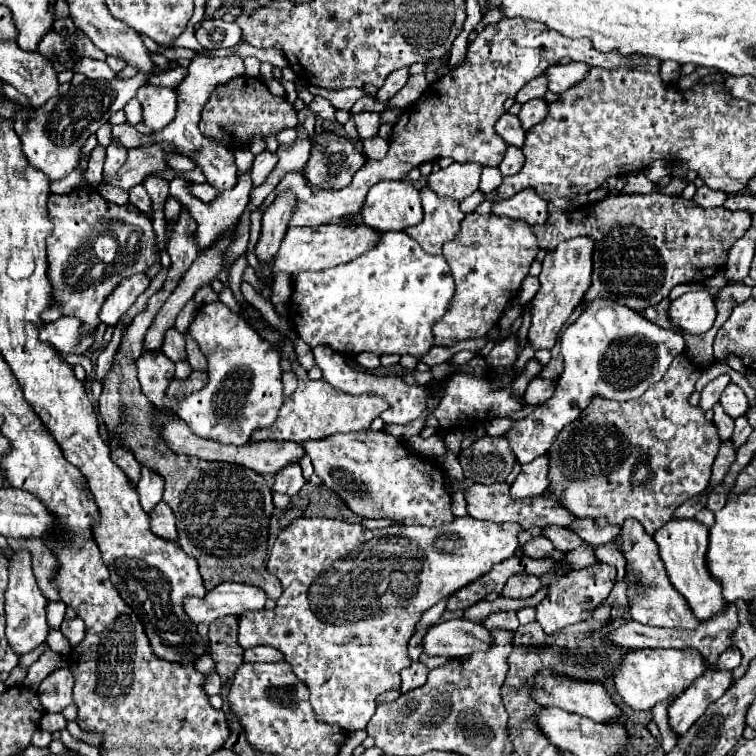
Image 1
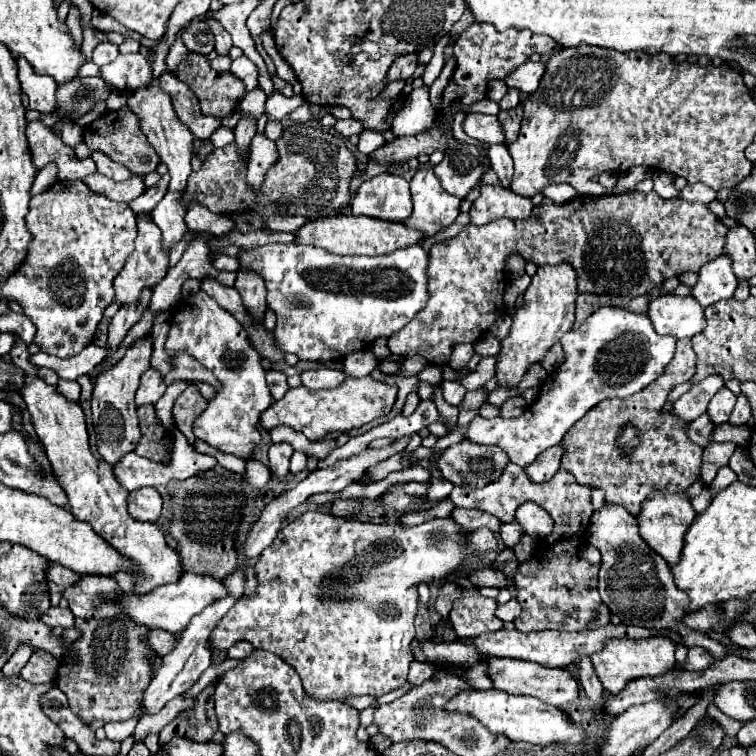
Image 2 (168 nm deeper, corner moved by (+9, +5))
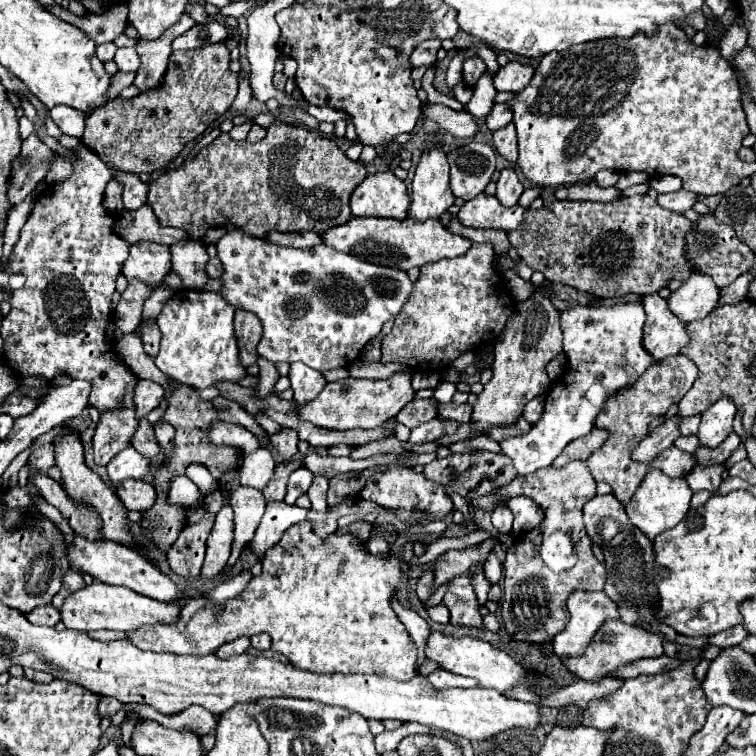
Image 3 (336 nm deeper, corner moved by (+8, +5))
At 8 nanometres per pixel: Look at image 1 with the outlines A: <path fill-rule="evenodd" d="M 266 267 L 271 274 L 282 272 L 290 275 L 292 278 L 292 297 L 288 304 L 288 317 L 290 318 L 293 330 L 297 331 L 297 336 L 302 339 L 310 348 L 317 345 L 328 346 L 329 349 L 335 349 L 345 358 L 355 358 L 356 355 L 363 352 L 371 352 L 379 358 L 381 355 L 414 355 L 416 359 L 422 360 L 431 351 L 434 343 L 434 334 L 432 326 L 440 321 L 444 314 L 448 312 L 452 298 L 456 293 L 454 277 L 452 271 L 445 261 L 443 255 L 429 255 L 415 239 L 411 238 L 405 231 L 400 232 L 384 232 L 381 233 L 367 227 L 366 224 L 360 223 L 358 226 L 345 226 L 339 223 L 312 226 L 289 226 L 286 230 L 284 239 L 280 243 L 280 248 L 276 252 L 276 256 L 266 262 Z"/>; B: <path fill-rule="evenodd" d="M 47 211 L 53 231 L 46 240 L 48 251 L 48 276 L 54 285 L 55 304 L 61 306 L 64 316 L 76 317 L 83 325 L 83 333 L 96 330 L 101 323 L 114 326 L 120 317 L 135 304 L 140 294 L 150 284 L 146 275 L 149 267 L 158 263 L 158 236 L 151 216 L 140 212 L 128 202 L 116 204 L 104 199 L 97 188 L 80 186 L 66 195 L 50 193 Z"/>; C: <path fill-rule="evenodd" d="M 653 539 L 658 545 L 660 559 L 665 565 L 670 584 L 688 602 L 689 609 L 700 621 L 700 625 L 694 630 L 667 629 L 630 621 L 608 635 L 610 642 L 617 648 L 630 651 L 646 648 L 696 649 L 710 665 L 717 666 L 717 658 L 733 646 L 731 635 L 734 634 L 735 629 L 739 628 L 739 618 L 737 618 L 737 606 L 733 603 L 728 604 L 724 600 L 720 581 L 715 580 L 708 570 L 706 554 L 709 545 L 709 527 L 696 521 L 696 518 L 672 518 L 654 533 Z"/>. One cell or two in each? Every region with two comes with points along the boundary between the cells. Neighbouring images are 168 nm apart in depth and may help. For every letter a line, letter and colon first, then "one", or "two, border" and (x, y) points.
A: two, border (381, 234), (375, 245), (366, 252), (342, 264), (298, 272), (293, 278)
B: two, border (145, 273), (135, 272), (124, 278), (107, 295), (98, 311), (100, 321)
C: two, border (728, 604), (723, 612), (700, 622)

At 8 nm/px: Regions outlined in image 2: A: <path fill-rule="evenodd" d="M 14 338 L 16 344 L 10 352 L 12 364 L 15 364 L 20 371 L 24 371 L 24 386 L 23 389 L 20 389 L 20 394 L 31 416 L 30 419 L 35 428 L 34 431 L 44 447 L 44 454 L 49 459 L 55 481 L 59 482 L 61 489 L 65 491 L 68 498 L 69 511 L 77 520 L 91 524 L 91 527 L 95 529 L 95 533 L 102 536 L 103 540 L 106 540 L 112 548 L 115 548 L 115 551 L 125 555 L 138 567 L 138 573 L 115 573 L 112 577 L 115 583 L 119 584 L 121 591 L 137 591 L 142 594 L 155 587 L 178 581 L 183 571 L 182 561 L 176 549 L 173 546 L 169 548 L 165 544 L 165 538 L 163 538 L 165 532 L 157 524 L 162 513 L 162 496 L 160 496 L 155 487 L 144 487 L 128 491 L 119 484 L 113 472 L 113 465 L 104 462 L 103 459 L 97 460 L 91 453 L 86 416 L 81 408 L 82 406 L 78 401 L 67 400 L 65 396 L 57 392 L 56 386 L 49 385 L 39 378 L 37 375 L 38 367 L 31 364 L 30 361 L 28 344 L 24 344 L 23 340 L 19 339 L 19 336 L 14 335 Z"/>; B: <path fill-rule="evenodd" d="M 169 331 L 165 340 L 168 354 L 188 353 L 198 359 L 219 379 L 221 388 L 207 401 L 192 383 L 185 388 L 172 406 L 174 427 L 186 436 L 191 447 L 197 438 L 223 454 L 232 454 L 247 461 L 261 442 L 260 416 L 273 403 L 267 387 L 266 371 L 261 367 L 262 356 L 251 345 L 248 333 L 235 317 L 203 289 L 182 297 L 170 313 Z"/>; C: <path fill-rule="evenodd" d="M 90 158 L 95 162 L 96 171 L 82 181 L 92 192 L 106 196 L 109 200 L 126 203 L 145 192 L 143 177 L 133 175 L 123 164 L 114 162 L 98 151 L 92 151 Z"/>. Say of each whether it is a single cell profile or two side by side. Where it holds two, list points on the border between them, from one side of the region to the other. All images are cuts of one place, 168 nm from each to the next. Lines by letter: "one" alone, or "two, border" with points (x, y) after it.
A: two, border (129, 491), (126, 497), (128, 513), (135, 519), (156, 523)
B: two, border (208, 401), (206, 407), (191, 424), (191, 430), (197, 437)
C: two, border (96, 170), (98, 173), (116, 181), (122, 181), (133, 175)

